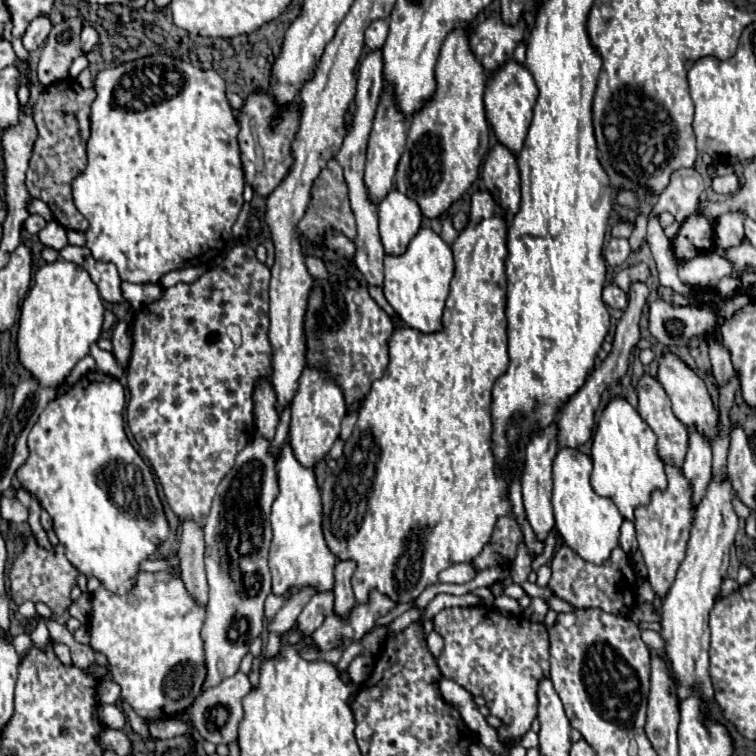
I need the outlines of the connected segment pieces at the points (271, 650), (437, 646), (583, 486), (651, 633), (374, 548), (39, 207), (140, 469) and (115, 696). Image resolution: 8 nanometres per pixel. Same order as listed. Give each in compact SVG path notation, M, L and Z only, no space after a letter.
M274 632L268 635L268 645L264 652L264 658L273 658L280 650L280 636Z
M432 630L430 634L428 634L428 648L430 648L430 652L434 654L434 658L438 658L438 654L442 652L442 646L444 646L444 640L442 640L442 636L436 632L436 630Z
M560 448L552 462L552 478L554 478L552 506L556 528L562 540L572 550L576 550L584 560L600 564L600 560L606 560L612 548L618 544L620 524L624 518L610 498L598 496L592 490L590 472L592 472L592 460L588 454L576 448Z
M642 628L642 640L644 640L652 650L656 650L658 654L664 652L664 638L662 638L660 632L656 632L656 630L652 630L652 628Z
M478 190L472 194L470 202L470 220L466 228L458 234L456 242L452 244L454 254L454 278L450 284L450 296L446 300L446 308L442 314L442 330L424 334L416 328L396 328L388 340L388 356L390 362L382 374L382 378L372 382L370 392L364 396L364 402L360 404L360 416L354 426L352 436L344 442L344 452L338 458L338 466L334 468L332 476L328 476L322 484L322 506L324 506L324 538L332 554L336 554L340 560L344 556L352 556L356 560L358 568L352 576L352 586L356 600L362 604L368 600L368 594L378 588L382 594L390 596L396 602L408 602L412 598L418 598L420 592L434 584L438 578L438 572L444 568L458 564L458 562L470 562L476 558L484 544L490 540L494 524L500 516L506 516L512 512L512 500L510 500L510 480L508 472L498 472L498 462L492 454L492 416L490 416L490 404L492 404L492 386L500 372L506 372L509 358L507 354L507 320L504 314L506 308L506 274L504 274L504 260L508 256L506 250L506 212L494 202L492 194L488 190Z
M32 198L32 200L30 200L30 214L38 214L38 216L42 216L42 218L48 220L48 222L54 220L50 208L48 208L42 200L38 200L38 198Z
M104 372L86 374L66 394L54 398L44 408L28 434L28 460L16 470L16 478L22 488L36 496L42 508L52 516L54 532L66 548L66 558L76 564L86 578L96 576L102 586L114 594L130 592L134 588L140 564L170 538L170 524L166 520L150 466L126 438L122 410L122 384Z
M102 680L96 688L98 702L102 704L118 704L120 700L120 686L114 680Z

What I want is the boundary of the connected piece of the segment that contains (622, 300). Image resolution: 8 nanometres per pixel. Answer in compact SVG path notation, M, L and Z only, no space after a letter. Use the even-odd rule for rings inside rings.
M608 284L608 286L604 288L604 292L602 292L602 300L604 300L606 306L616 308L616 310L626 308L626 304L628 304L628 296L626 296L626 292L620 290L616 284Z

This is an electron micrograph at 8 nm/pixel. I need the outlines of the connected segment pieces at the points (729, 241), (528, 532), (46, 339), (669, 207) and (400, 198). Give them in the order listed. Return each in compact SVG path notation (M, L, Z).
M744 212L724 214L716 220L716 244L720 248L734 248L744 242Z
M522 518L522 520L520 520L520 526L522 526L522 530L524 530L526 546L530 548L530 552L534 552L536 556L538 556L538 554L542 554L542 552L544 552L544 548L546 548L546 542L542 542L542 540L538 540L538 538L536 538L536 534L534 534L534 530L530 528L530 524L528 524L528 520L526 520L526 518Z
M58 258L36 272L34 286L26 294L20 312L16 338L18 360L40 386L54 388L64 384L76 362L90 352L90 346L98 340L102 330L104 304L96 284L92 284L84 268Z
M680 168L670 174L670 182L660 194L658 204L652 208L650 218L660 212L674 214L676 222L684 222L700 202L700 194L704 190L702 176L694 168Z
M392 188L378 204L380 238L386 254L400 254L416 236L422 222L422 212L416 200L408 198L400 190Z

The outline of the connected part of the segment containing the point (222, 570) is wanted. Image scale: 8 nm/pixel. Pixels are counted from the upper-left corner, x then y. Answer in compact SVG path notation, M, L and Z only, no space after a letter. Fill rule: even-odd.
M260 434L254 436L248 446L236 456L234 468L224 476L218 484L216 496L212 500L212 510L204 520L204 540L206 540L206 578L208 578L208 606L206 620L202 628L202 640L206 650L208 676L204 688L212 684L220 684L220 680L238 672L240 660L248 654L250 642L260 636L264 626L264 600L270 594L270 570L268 570L268 548L272 540L270 528L270 506L276 498L276 472L274 472L274 456L268 456L270 442Z

